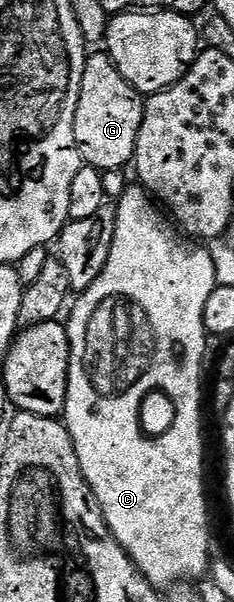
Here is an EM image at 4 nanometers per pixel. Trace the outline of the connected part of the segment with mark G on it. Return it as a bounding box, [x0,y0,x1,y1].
[75,53,146,171]

